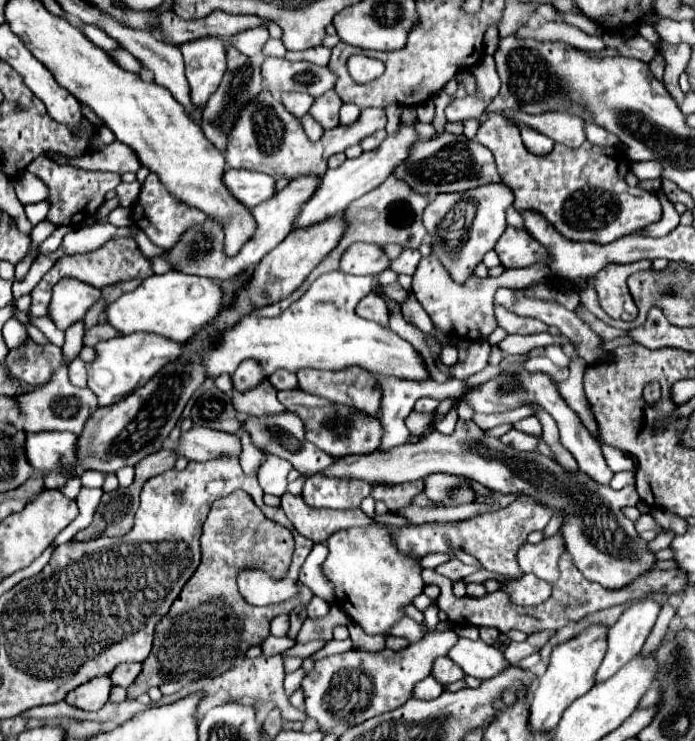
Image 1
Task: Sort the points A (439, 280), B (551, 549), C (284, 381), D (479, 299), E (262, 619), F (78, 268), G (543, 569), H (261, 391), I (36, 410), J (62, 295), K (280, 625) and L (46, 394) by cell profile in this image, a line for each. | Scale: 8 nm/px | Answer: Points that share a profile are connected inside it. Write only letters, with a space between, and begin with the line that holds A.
A D
B G
C
E
F
H
I L
J
K

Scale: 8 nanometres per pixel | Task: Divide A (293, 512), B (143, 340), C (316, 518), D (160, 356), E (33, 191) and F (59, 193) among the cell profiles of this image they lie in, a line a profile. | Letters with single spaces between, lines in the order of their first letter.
A C
B D
E
F

